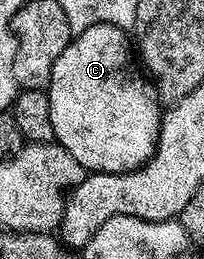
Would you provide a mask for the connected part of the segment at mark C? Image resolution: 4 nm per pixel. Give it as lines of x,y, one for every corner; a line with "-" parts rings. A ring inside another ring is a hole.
112,24
91,25
84,32
76,34
65,53
57,57
45,88
49,97
49,121
53,125
54,142
60,143
69,157
81,164
87,173
134,171
151,158
159,140
161,99
155,84
137,66
132,48
131,51
127,48
127,39
129,43
128,32

